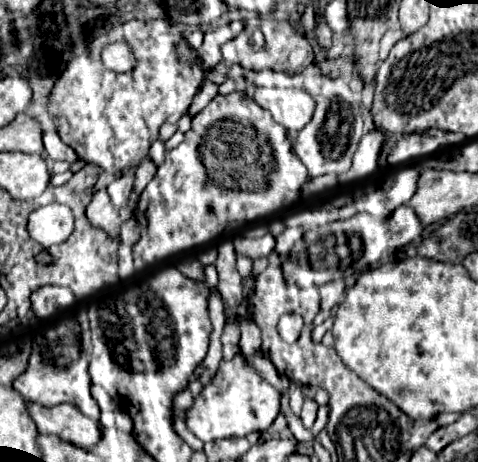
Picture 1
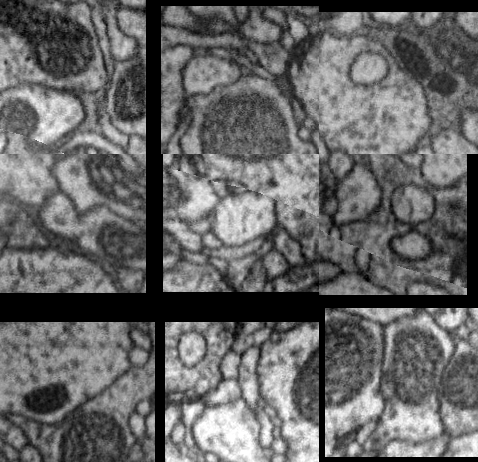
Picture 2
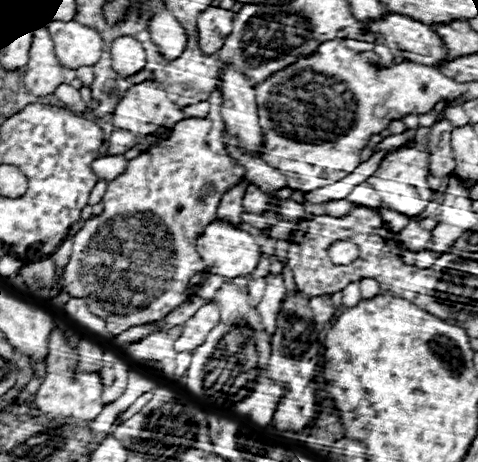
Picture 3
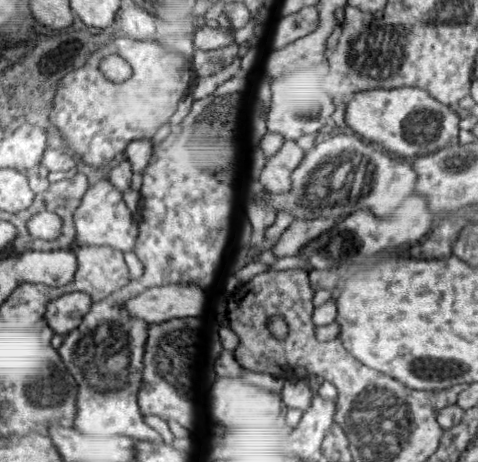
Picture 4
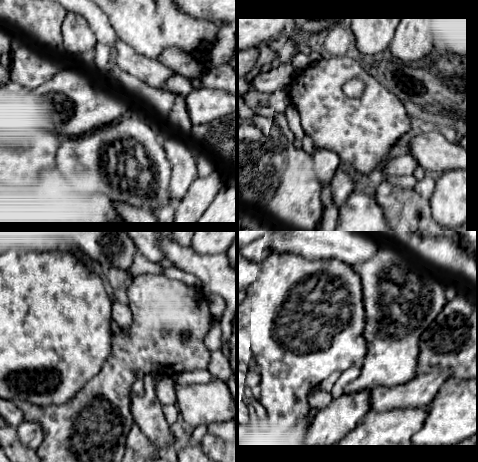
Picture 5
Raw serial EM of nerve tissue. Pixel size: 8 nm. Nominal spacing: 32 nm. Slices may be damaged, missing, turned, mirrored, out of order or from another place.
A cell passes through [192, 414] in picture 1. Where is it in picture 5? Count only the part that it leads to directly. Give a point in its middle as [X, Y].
[200, 404]

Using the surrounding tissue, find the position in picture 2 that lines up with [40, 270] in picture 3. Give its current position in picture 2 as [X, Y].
[279, 59]

